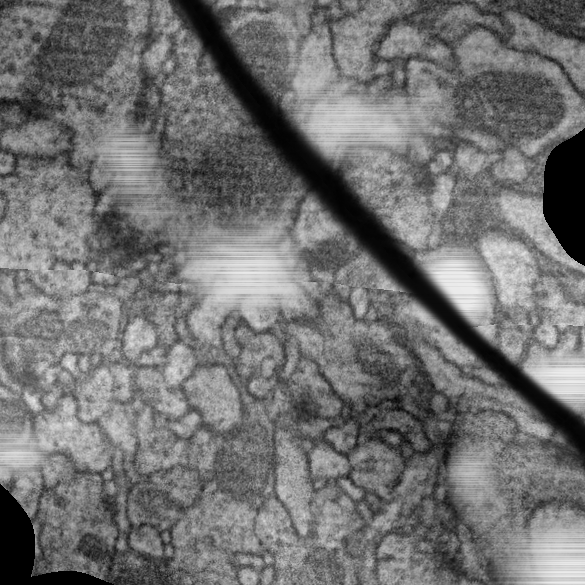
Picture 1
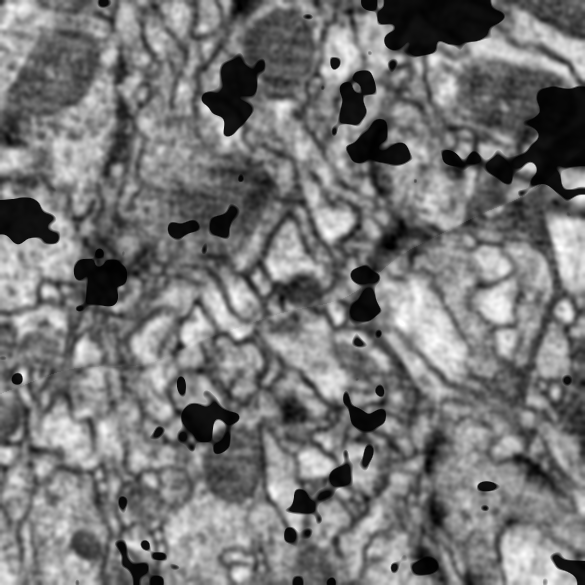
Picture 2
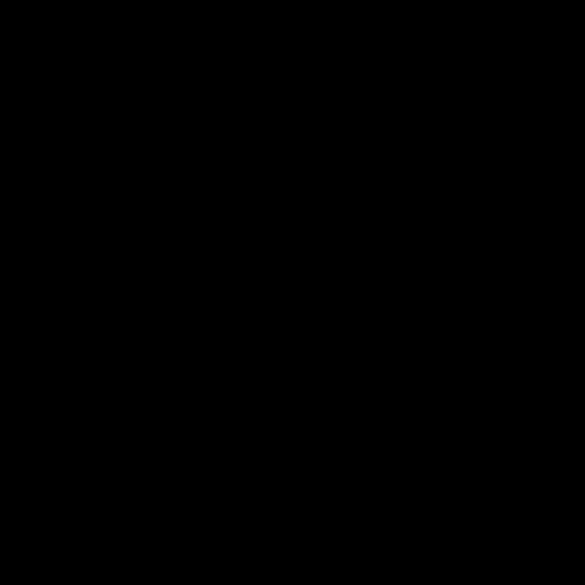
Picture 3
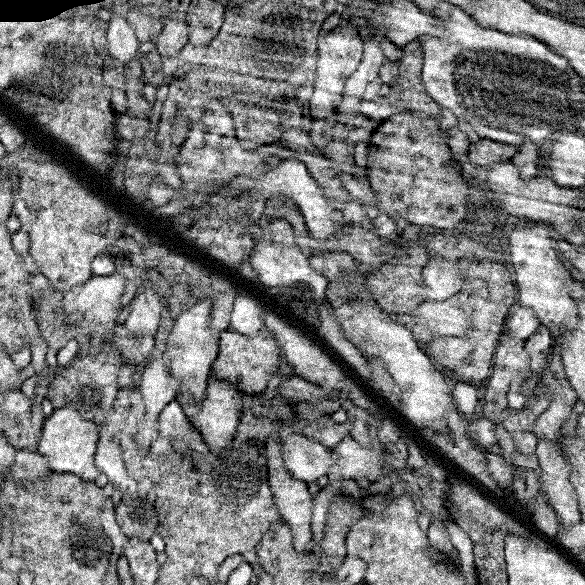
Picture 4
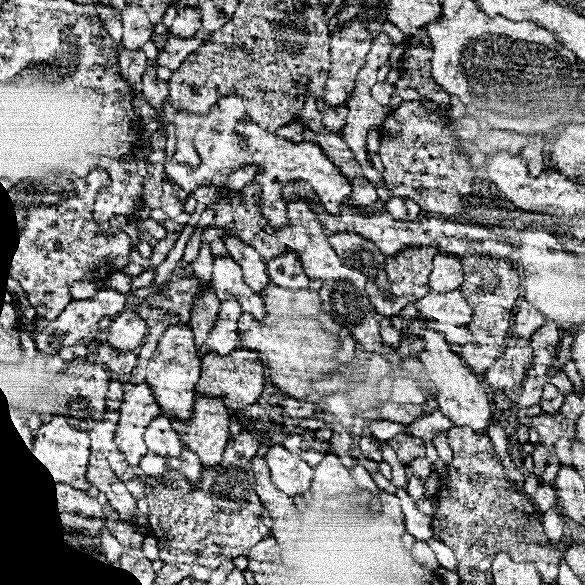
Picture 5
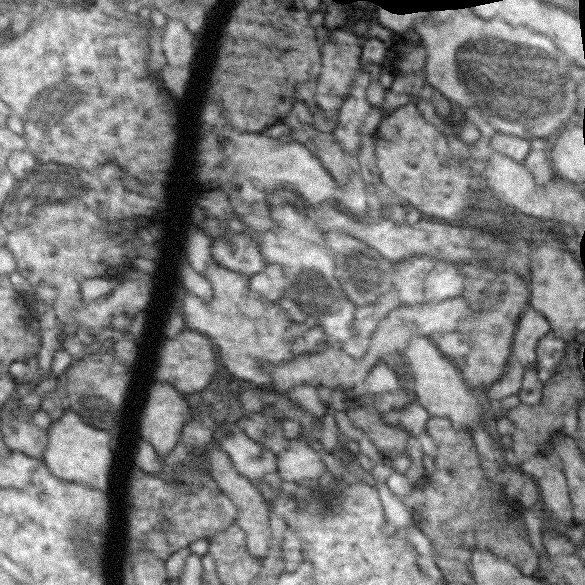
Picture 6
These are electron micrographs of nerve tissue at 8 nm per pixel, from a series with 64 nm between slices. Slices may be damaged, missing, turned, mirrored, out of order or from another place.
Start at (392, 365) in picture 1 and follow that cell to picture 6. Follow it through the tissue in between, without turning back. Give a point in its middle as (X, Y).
(245, 327)

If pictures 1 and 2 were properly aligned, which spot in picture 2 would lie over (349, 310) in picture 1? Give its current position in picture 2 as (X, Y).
(327, 320)

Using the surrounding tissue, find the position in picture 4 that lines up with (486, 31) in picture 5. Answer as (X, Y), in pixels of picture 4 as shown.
(476, 41)

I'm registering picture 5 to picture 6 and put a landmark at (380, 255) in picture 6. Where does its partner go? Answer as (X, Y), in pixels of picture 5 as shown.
(381, 251)

